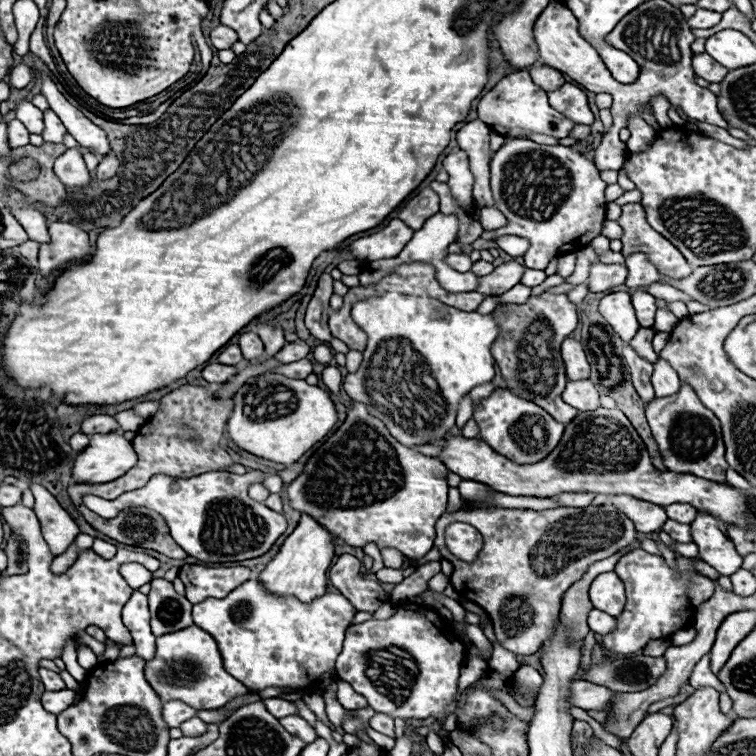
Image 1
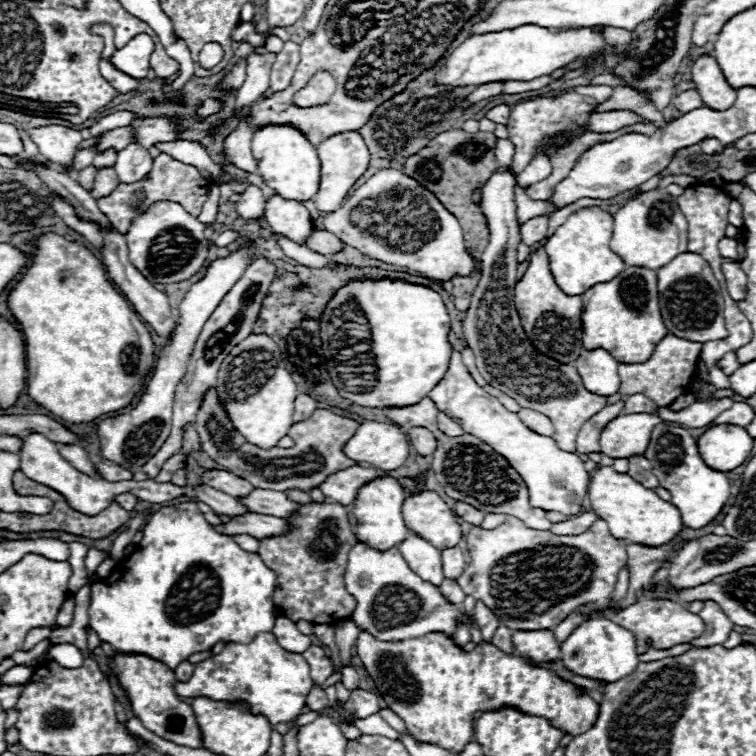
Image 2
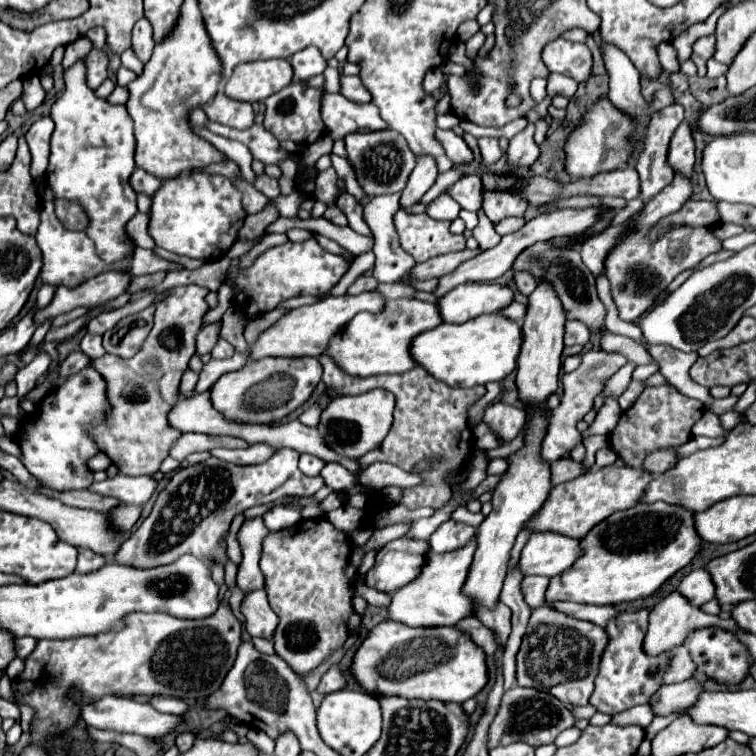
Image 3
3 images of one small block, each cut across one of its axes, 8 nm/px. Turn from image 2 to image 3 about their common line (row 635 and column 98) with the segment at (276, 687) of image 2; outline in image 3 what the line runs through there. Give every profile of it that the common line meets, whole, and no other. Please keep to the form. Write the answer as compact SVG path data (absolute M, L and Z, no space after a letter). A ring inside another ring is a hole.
M44 202L42 206L42 214L40 214L40 228L36 232L36 244L40 246L42 250L42 260L44 260L44 266L42 266L42 282L48 282L48 284L64 284L64 286L78 286L82 284L84 280L104 272L104 270L126 270L128 268L128 262L130 260L122 260L122 262L116 262L116 264L104 264L96 252L94 252L94 244L92 240L88 240L88 236L84 232L70 232L66 230L60 220L54 216L54 204L52 202Z

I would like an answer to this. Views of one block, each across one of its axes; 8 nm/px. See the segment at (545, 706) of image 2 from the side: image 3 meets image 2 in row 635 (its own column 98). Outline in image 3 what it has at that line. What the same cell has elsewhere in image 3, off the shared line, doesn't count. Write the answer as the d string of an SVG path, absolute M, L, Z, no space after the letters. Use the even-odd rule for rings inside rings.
M196 284L170 288L168 296L162 302L156 302L154 328L134 358L124 360L120 356L104 354L102 358L92 360L92 366L108 382L108 400L112 404L108 420L92 428L92 438L102 452L112 456L110 460L126 476L150 476L158 472L160 462L168 456L170 446L180 436L180 432L168 426L166 414L176 404L180 376L196 352L196 336L204 324L204 314L210 310L206 304L208 292L208 288Z

